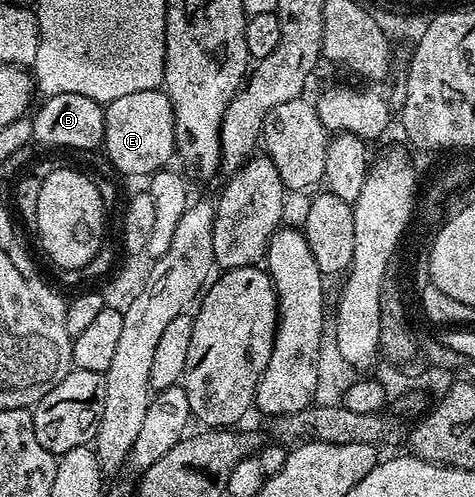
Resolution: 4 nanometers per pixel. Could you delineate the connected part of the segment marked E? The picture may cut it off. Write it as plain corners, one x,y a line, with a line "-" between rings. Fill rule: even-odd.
164,90
127,93
104,104
105,141
103,152
121,175
148,177
162,170
175,155
173,145
173,106

